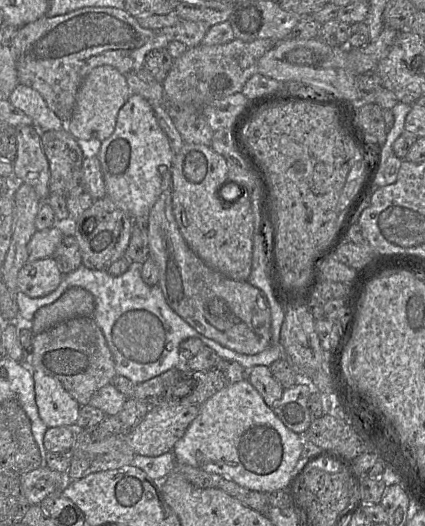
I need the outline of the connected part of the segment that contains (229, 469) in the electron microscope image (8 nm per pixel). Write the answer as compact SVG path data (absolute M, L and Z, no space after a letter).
M247 378L227 384L199 406L199 413L175 443L176 462L214 473L241 487L258 492L282 490L301 458L303 436L288 429Z

